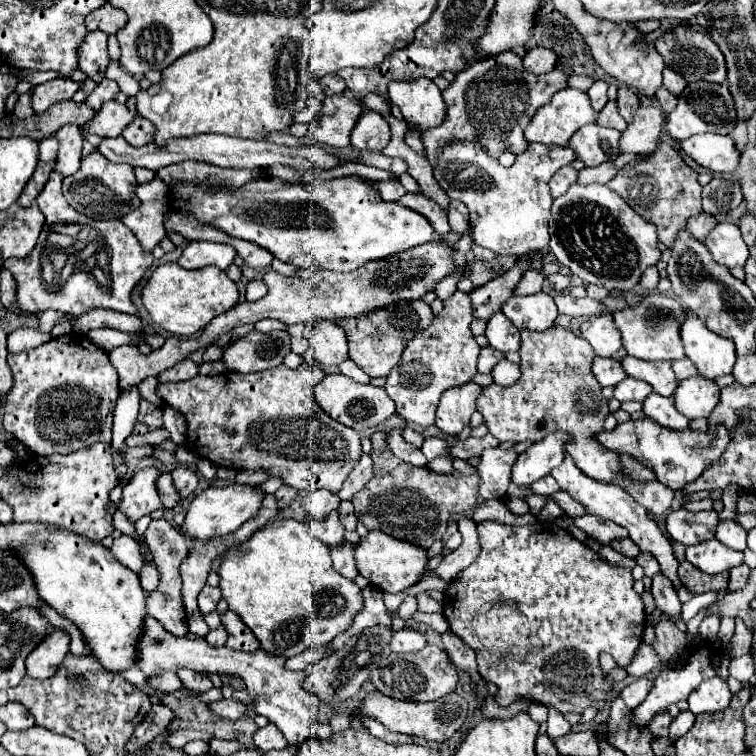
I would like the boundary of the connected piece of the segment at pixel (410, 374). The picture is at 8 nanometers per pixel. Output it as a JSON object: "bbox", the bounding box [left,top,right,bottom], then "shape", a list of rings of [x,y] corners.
{"bbox":[386,292,480,426],"shape":[[[454,292],[444,300],[444,310],[432,320],[428,328],[418,332],[406,346],[400,362],[390,372],[386,382],[386,392],[396,402],[396,410],[408,422],[430,426],[436,418],[436,408],[440,394],[452,386],[466,384],[476,374],[476,358],[480,346],[476,344],[472,332],[472,304],[470,296],[464,292]]]}

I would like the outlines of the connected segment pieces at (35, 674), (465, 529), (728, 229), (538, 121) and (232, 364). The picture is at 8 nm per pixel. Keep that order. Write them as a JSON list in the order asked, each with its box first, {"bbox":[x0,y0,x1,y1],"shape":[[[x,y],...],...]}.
[{"bbox":[26,630,70,678],"shape":[[[54,630],[30,656],[26,658],[26,672],[30,678],[50,678],[62,666],[70,650],[70,636]]]},{"bbox":[436,516,480,582],"shape":[[[464,516],[464,518],[458,520],[458,532],[462,534],[462,544],[460,544],[460,548],[458,548],[456,552],[444,556],[442,562],[440,562],[440,566],[436,568],[436,574],[438,574],[442,580],[446,580],[446,582],[454,580],[454,576],[456,576],[460,570],[464,570],[464,568],[468,568],[470,564],[474,564],[474,560],[476,560],[478,554],[480,554],[478,524],[476,524],[472,518]]]},{"bbox":[704,222,748,268],"shape":[[[720,222],[710,236],[706,236],[704,244],[708,246],[708,250],[712,252],[712,258],[726,266],[726,268],[734,268],[734,266],[744,266],[748,260],[748,246],[742,240],[740,228],[732,222]]]},{"bbox":[524,88,596,146],"shape":[[[564,88],[558,96],[554,96],[554,100],[550,100],[550,104],[544,104],[534,114],[534,120],[526,126],[524,136],[528,142],[566,146],[578,128],[594,120],[596,116],[590,108],[588,94],[576,88]]]},{"bbox":[222,330,290,374],"shape":[[[252,330],[244,338],[238,338],[234,344],[230,344],[224,350],[222,360],[228,370],[248,374],[248,372],[262,372],[262,370],[278,366],[288,352],[290,352],[290,334],[286,330],[276,330],[276,332],[268,332],[268,334]]]}]

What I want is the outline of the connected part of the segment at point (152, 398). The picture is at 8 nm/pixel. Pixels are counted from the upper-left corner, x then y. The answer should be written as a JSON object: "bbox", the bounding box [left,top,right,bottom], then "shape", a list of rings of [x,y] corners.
{"bbox":[138,376,162,404],"shape":[[[150,376],[150,378],[144,378],[144,380],[138,384],[138,390],[140,390],[140,396],[146,398],[148,402],[152,402],[152,404],[162,404],[160,398],[156,396],[156,384],[158,384],[158,380],[156,380],[154,376]]]}

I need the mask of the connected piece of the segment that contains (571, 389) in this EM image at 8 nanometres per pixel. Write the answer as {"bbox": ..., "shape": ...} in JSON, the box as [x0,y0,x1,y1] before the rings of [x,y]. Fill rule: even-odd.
{"bbox":[476,326,674,516],"shape":[[[552,326],[544,332],[522,330],[522,344],[520,344],[520,368],[522,376],[516,384],[501,387],[492,383],[482,388],[476,406],[478,412],[484,416],[488,432],[496,436],[500,442],[512,440],[532,440],[538,442],[546,434],[562,430],[570,434],[570,442],[566,444],[566,452],[574,458],[576,466],[586,472],[586,476],[602,482],[614,482],[638,502],[642,504],[652,516],[664,514],[674,498],[674,490],[664,486],[662,482],[640,482],[640,480],[626,480],[622,476],[622,464],[616,452],[604,448],[598,440],[594,440],[596,432],[604,430],[604,420],[610,414],[608,400],[602,396],[602,386],[594,380],[590,372],[590,364],[594,360],[594,350],[590,348],[588,340],[574,334],[570,328]]]}

